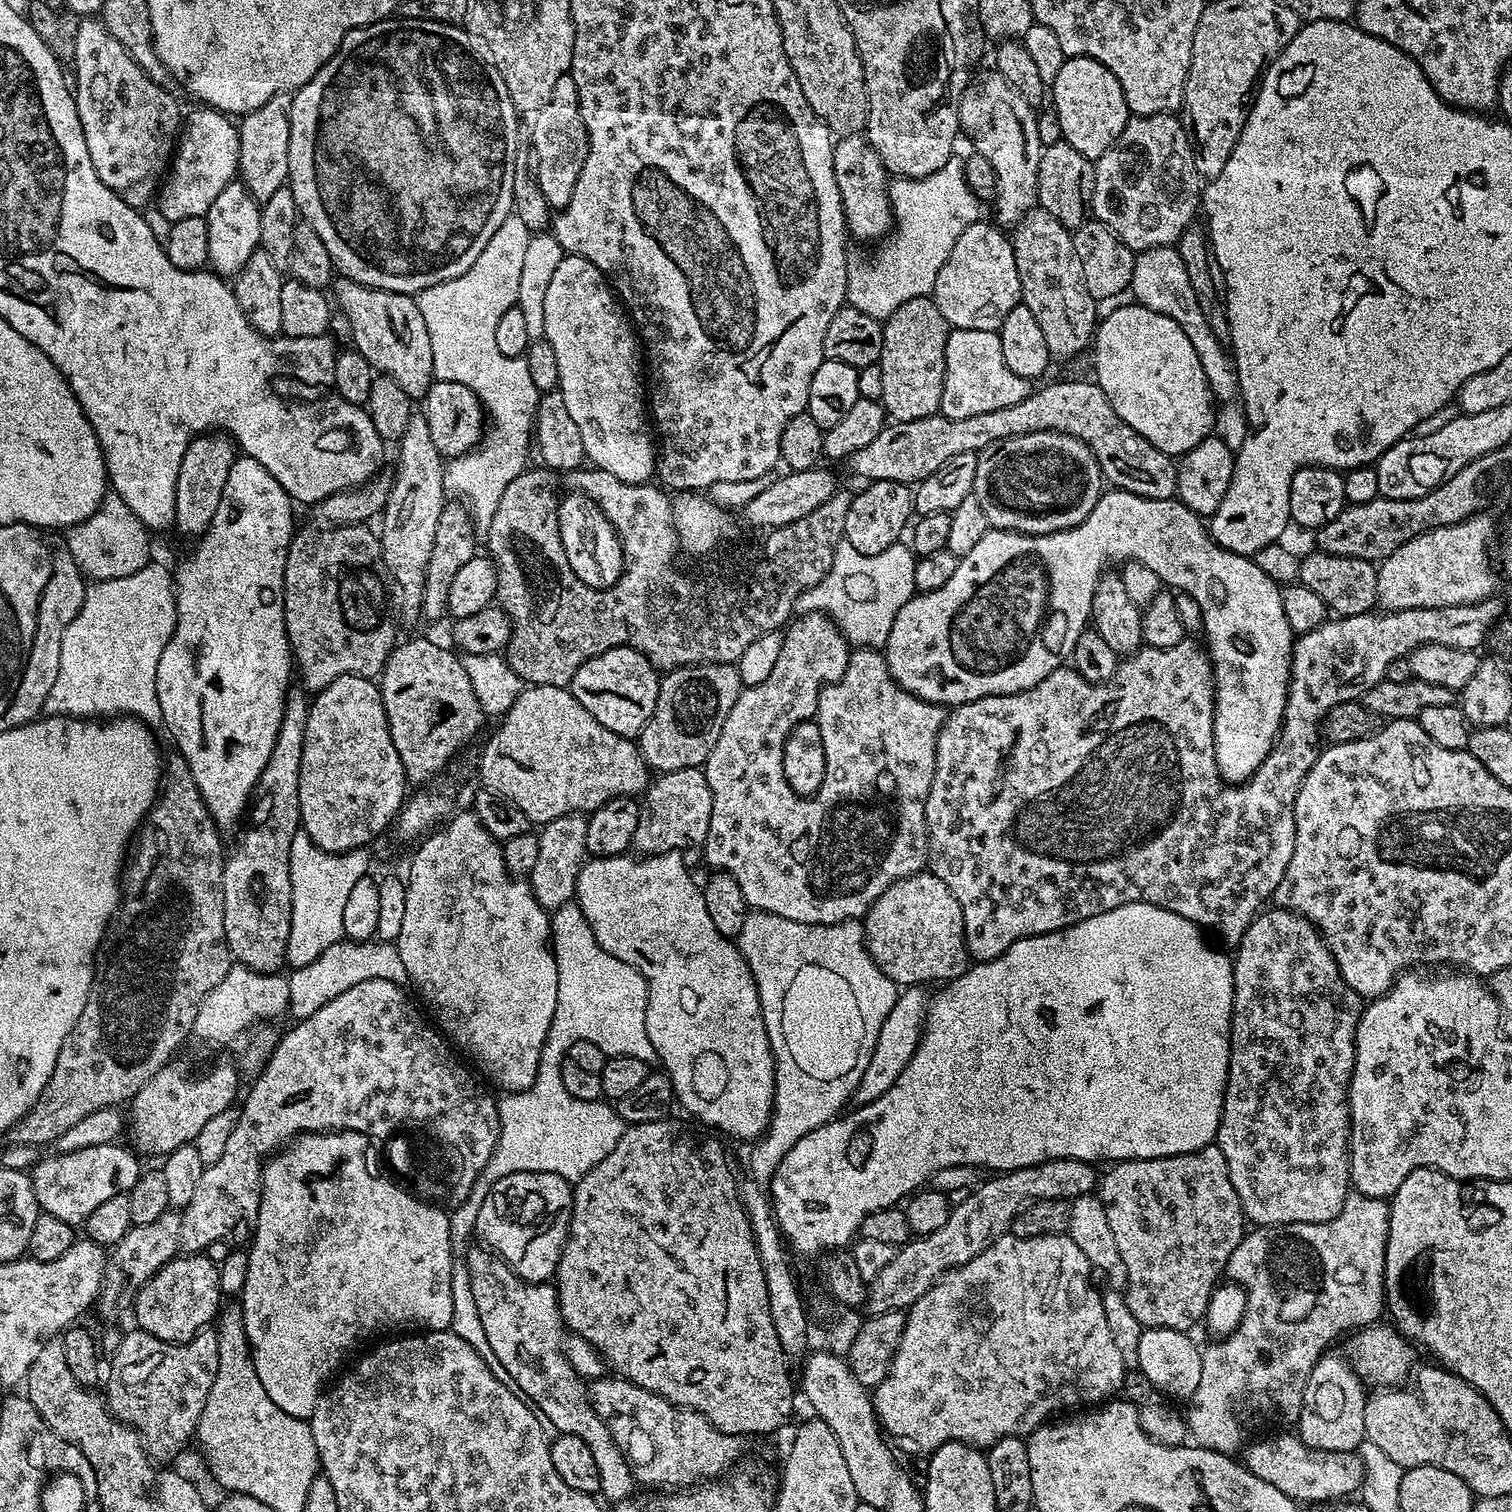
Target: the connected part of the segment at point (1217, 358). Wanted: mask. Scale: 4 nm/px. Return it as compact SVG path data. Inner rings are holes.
M1175 247L1147 248L1145 252L1139 253L1134 262L1130 292L1131 295L1136 295L1133 296L1135 303L1146 306L1158 314L1166 314L1166 318L1174 318L1174 322L1182 326L1182 334L1190 338L1190 346L1194 346L1194 351L1198 354L1198 362L1202 362L1202 374L1206 374L1206 382L1212 387L1213 397L1221 405L1228 404L1231 400L1235 401L1240 394L1235 363L1226 351L1225 345L1220 344L1202 316L1186 265L1182 262L1177 249Z

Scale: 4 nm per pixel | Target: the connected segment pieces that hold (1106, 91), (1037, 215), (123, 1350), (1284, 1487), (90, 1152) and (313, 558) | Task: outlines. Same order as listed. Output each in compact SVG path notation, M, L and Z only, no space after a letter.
M1069 56L1065 59L1062 70L1058 70L1058 78L1054 78L1050 85L1050 104L1058 114L1062 138L1093 162L1114 146L1130 119L1118 78L1114 78L1102 62L1089 56Z
M1036 206L1025 214L1011 233L1014 258L1018 262L1018 278L1020 279L1020 299L1034 314L1042 335L1046 337L1049 357L1060 360L1072 360L1080 351L1087 349L1094 339L1098 315L1096 316L1097 301L1092 299L1090 290L1086 290L1086 282L1082 278L1082 262L1078 262L1078 254L1074 250L1072 232L1054 218L1044 208Z
M215 1327L202 1329L194 1338L184 1344L171 1344L165 1340L154 1338L148 1332L139 1330L125 1331L120 1338L120 1345L111 1353L112 1365L106 1368L106 1403L108 1411L116 1419L127 1424L140 1435L148 1453L156 1462L168 1462L191 1441L200 1424L200 1415L206 1406L206 1398L210 1394L210 1386L214 1386L214 1374L218 1374L218 1338Z
M1299 1435L1268 1436L1257 1444L1249 1443L1246 1448L1246 1466L1262 1482L1282 1490L1290 1499L1305 1505L1321 1502L1340 1502L1351 1492L1359 1493L1363 1486L1364 1466L1356 1452L1323 1452L1306 1446Z
M113 1142L90 1146L86 1150L45 1155L40 1159L30 1170L30 1175L41 1212L49 1212L54 1214L54 1218L62 1218L62 1222L80 1226L94 1212L95 1207L102 1206L102 1202L125 1195L132 1189L134 1182L138 1182L142 1165L136 1161L138 1156L135 1151L120 1146Z
M346 524L343 526L316 526L320 528L304 528L295 533L286 554L286 574L284 575L284 625L288 635L288 647L292 650L292 659L298 669L298 680L309 693L320 692L334 678L343 676L367 676L369 678L379 677L384 671L384 663L398 643L396 637L396 620L386 605L380 604L384 600L384 580L386 569L383 565L384 551L380 548L380 537L371 527L362 524Z

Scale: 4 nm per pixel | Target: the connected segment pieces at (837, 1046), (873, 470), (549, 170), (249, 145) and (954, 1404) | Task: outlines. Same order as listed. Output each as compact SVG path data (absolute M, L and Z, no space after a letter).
M749 911L734 943L750 966L758 990L766 1034L770 1038L772 1056L776 1059L776 1092L772 1096L772 1117L768 1129L751 1145L751 1179L771 1181L778 1162L810 1130L826 1126L849 1107L856 1087L866 1074L866 1066L874 1054L882 1022L894 1006L898 985L872 961L864 947L864 925L860 920L841 924L807 924L794 922L769 912Z
M1058 380L1054 384L1048 384L1045 388L1029 391L1028 396L1022 402L1014 402L1014 406L1002 406L1002 410L989 410L986 414L974 414L974 418L946 418L939 414L918 418L917 421L902 421L889 423L870 442L870 446L862 446L853 456L848 457L846 467L856 476L861 476L861 481L889 480L890 482L902 482L909 486L915 486L924 480L934 470L946 466L954 454L966 454L967 452L981 453L998 440L1009 440L1022 434L1034 434L1035 432L1061 432L1078 438L1094 454L1094 458L1100 467L1100 475L1108 480L1113 489L1138 494L1142 498L1154 498L1155 500L1171 500L1176 496L1176 466L1177 461L1168 456L1162 450L1158 450L1142 434L1138 434L1110 406L1110 398L1101 390L1100 385L1088 380Z
M572 75L558 78L554 85L554 94L550 94L550 102L535 113L531 121L531 151L534 153L534 173L538 186L545 195L546 202L552 210L562 210L570 202L570 194L574 194L574 186L578 182L578 174L588 157L588 135L586 122L582 122L582 110L578 102L578 86L574 86Z
M286 92L274 94L270 102L262 102L258 110L247 112L239 121L240 124L240 166L238 165L239 179L244 181L250 194L258 202L272 197L277 190L288 184L288 163L292 152L292 96Z
M1011 1234L999 1236L982 1254L970 1258L957 1268L951 1268L933 1284L918 1302L907 1309L904 1318L902 1338L898 1342L898 1350L892 1359L886 1378L871 1393L872 1405L880 1427L889 1437L897 1436L908 1444L913 1444L923 1454L937 1452L946 1442L962 1442L973 1448L987 1450L994 1442L1007 1436L1027 1438L1035 1428L1049 1419L1052 1411L1060 1412L1063 1408L1080 1406L1096 1406L1109 1398L1115 1397L1123 1389L1126 1369L1122 1362L1122 1354L1114 1346L1114 1337L1110 1334L1110 1326L1106 1326L1106 1314L1102 1310L1102 1296L1098 1291L1088 1288L1088 1272L1090 1265L1086 1254L1075 1245L1069 1235L1039 1236L1038 1238L1018 1238Z

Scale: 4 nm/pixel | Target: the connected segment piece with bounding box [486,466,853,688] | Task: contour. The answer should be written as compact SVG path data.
M543 466L534 468L525 470L518 478L514 478L514 482L510 482L510 486L506 486L506 494L502 494L502 502L498 502L498 510L494 510L494 518L486 529L486 536L488 536L486 552L492 563L496 565L495 603L508 615L512 623L512 637L506 649L506 659L509 666L514 670L514 674L518 674L518 678L522 678L525 685L528 686L553 684L563 688L571 685L572 676L578 670L578 666L582 666L598 654L606 654L606 650L611 648L636 648L657 670L686 668L694 664L735 664L738 658L742 658L746 646L750 646L750 642L754 642L754 638L762 638L760 632L763 632L763 634L775 632L783 629L789 623L790 617L793 615L792 607L800 592L806 591L810 586L818 586L818 582L822 582L822 578L834 562L834 550L844 539L846 510L850 510L850 502L853 498L851 491L838 490L826 502L822 502L822 506L818 506L818 510L806 514L806 518L798 518L798 522L790 522L781 528L771 529L765 535L768 537L763 537L762 540L764 556L760 556L760 560L756 560L756 564L745 563L741 567L740 573L732 572L729 576L708 576L705 580L692 580L691 574L683 572L680 568L663 568L660 564L643 564L640 560L628 558L624 562L624 573L618 578L616 585L605 590L586 586L586 582L579 580L574 574L574 570L570 570L570 562L566 558L566 550L562 546L560 527L558 526L561 497L556 496L556 484L551 480L553 477L550 475L549 469Z

